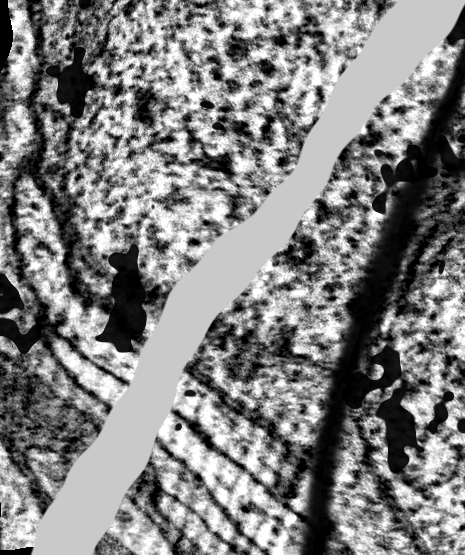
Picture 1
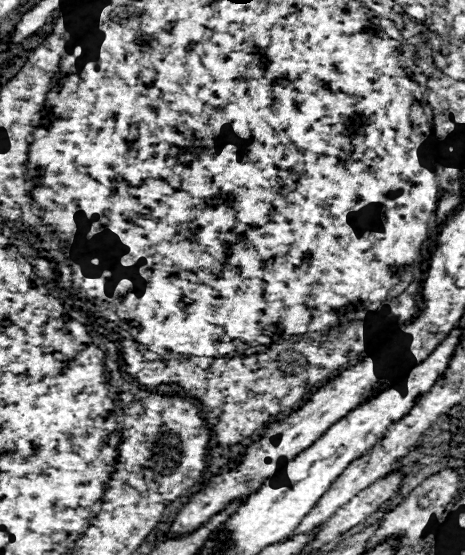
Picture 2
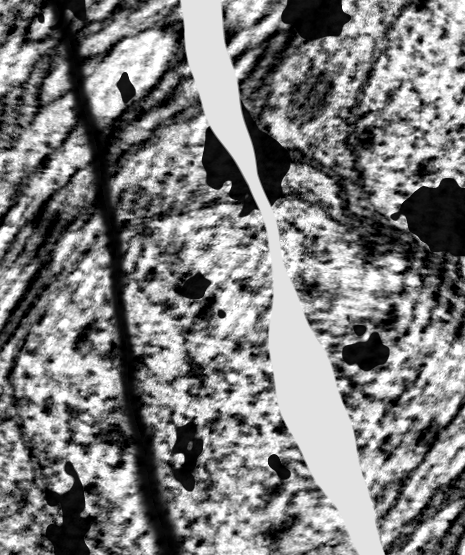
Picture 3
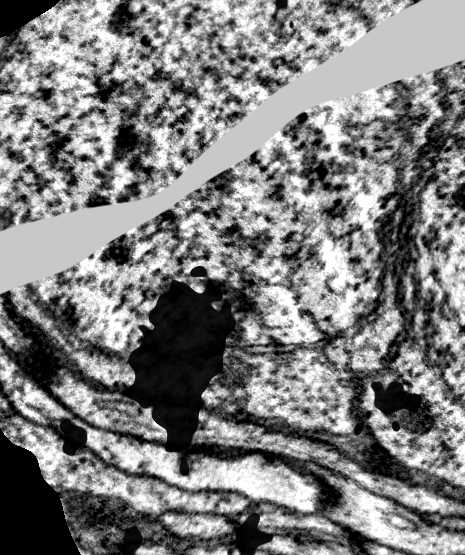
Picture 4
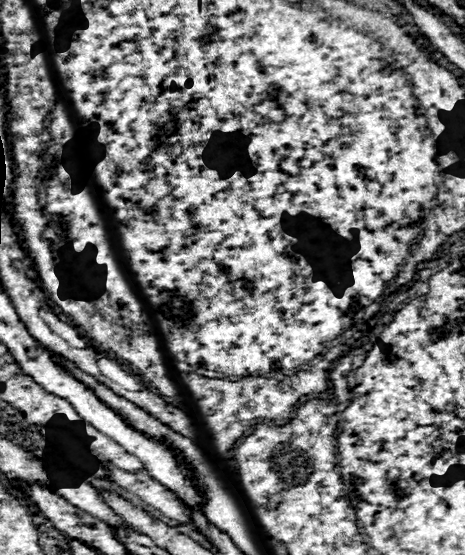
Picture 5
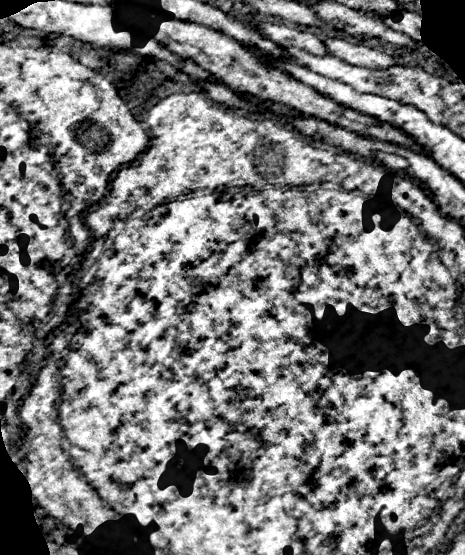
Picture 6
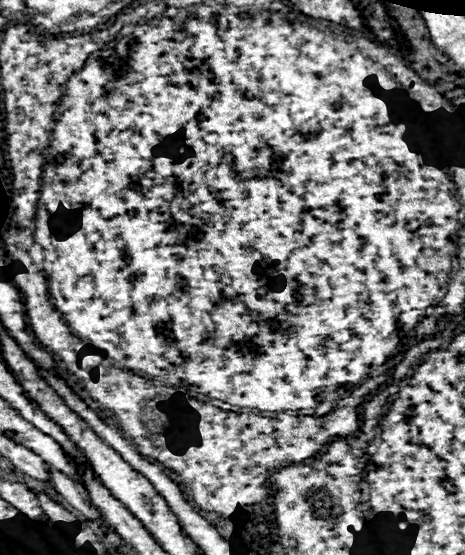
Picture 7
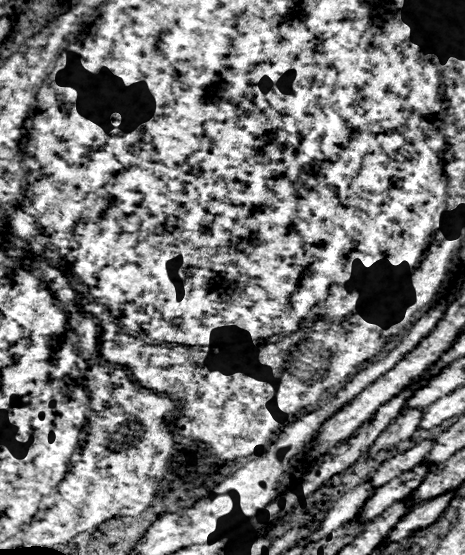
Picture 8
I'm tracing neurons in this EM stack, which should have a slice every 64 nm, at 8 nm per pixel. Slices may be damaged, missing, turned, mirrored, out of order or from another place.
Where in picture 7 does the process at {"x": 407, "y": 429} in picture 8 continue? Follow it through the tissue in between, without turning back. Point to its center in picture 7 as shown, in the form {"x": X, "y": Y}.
{"x": 72, "y": 494}

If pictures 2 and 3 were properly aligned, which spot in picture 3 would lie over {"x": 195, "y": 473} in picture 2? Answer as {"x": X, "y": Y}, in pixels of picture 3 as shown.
{"x": 280, "y": 78}

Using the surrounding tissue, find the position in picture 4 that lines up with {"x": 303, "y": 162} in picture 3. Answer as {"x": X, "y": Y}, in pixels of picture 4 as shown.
{"x": 382, "y": 355}

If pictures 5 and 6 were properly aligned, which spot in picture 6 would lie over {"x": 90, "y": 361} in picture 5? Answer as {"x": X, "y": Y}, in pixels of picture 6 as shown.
{"x": 351, "y": 138}

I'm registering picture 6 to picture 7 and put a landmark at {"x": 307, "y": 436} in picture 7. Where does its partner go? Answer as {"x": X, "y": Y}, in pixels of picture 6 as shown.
{"x": 125, "y": 192}

